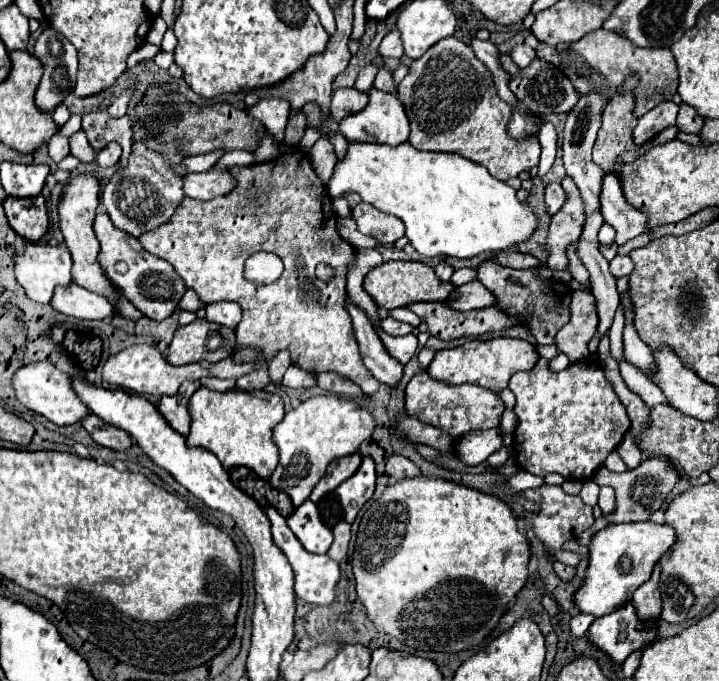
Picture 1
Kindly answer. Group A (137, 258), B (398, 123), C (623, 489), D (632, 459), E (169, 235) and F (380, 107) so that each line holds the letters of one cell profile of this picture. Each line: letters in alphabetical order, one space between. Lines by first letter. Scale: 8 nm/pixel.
A
B F
C
D
E

